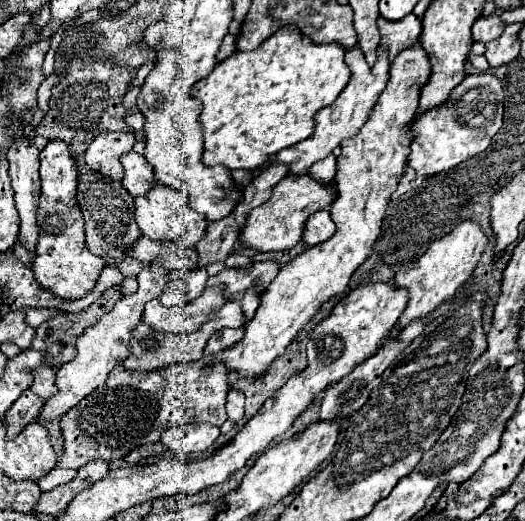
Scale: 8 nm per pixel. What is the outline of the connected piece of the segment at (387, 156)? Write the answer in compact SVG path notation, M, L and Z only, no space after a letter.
M416 40L410 48L400 50L392 60L388 86L372 108L368 122L354 138L340 144L342 154L338 156L338 172L334 178L338 198L330 206L330 214L336 224L334 236L322 244L306 248L300 256L280 268L278 278L264 292L256 316L246 324L244 338L216 356L228 370L236 370L242 376L264 372L278 356L284 354L296 332L318 312L318 308L330 296L340 294L346 288L352 272L372 254L372 246L380 236L390 194L396 190L408 162L410 142L414 138L410 126L416 118L420 90L428 82L430 74L432 66L420 40Z

